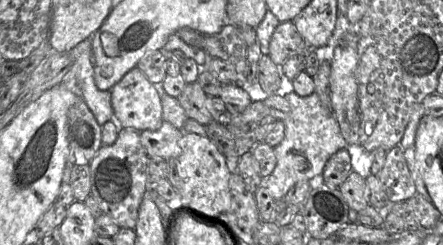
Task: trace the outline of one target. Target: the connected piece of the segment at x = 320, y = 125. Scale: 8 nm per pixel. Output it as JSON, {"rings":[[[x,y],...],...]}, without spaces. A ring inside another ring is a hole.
{"rings":[[[294,91],[284,95],[290,104],[290,114],[284,120],[285,137],[274,147],[276,165],[271,174],[264,178],[265,186],[274,200],[284,198],[289,189],[299,181],[310,181],[320,176],[329,158],[348,146],[332,110],[326,108],[316,92],[299,96]]]}

